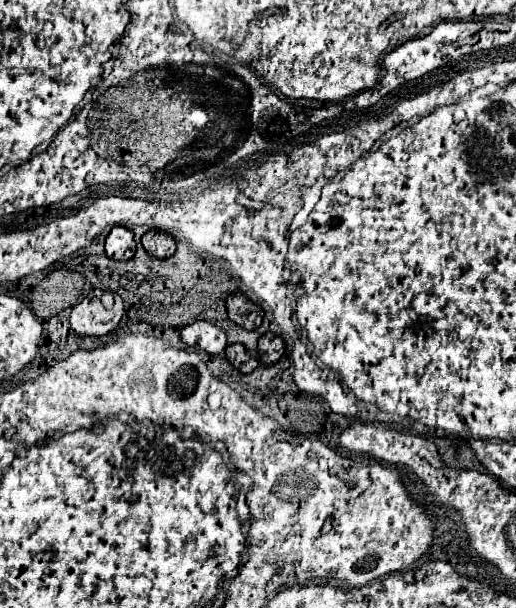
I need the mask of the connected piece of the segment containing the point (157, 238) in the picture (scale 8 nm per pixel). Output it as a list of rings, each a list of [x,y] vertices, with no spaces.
[[[147,231],[141,237],[141,243],[145,251],[157,259],[165,259],[175,253],[175,239],[163,231]]]

